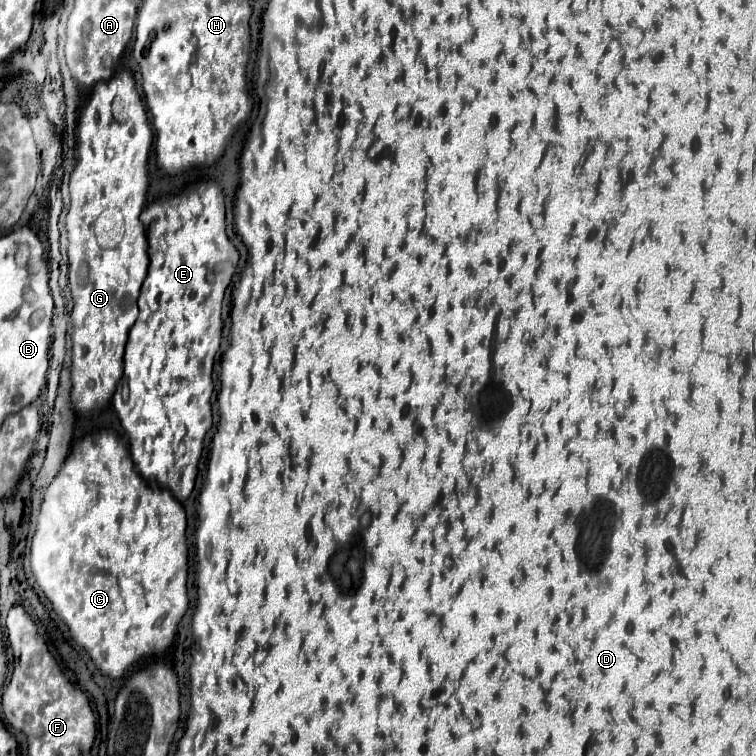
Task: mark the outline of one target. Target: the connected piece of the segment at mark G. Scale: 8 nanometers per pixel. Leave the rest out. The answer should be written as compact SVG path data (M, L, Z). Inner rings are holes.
M117 70L111 80L97 84L89 92L87 104L79 112L77 124L77 166L69 180L71 206L67 212L67 236L69 236L69 288L73 296L73 364L71 364L71 398L79 412L91 412L109 402L115 392L115 384L123 374L123 350L127 334L137 320L137 296L149 268L149 242L145 228L139 222L139 214L145 206L149 190L149 150L151 130L139 92L135 90L135 78L129 70ZM117 208L123 216L123 236L113 246L101 246L95 236L95 220L105 212Z

